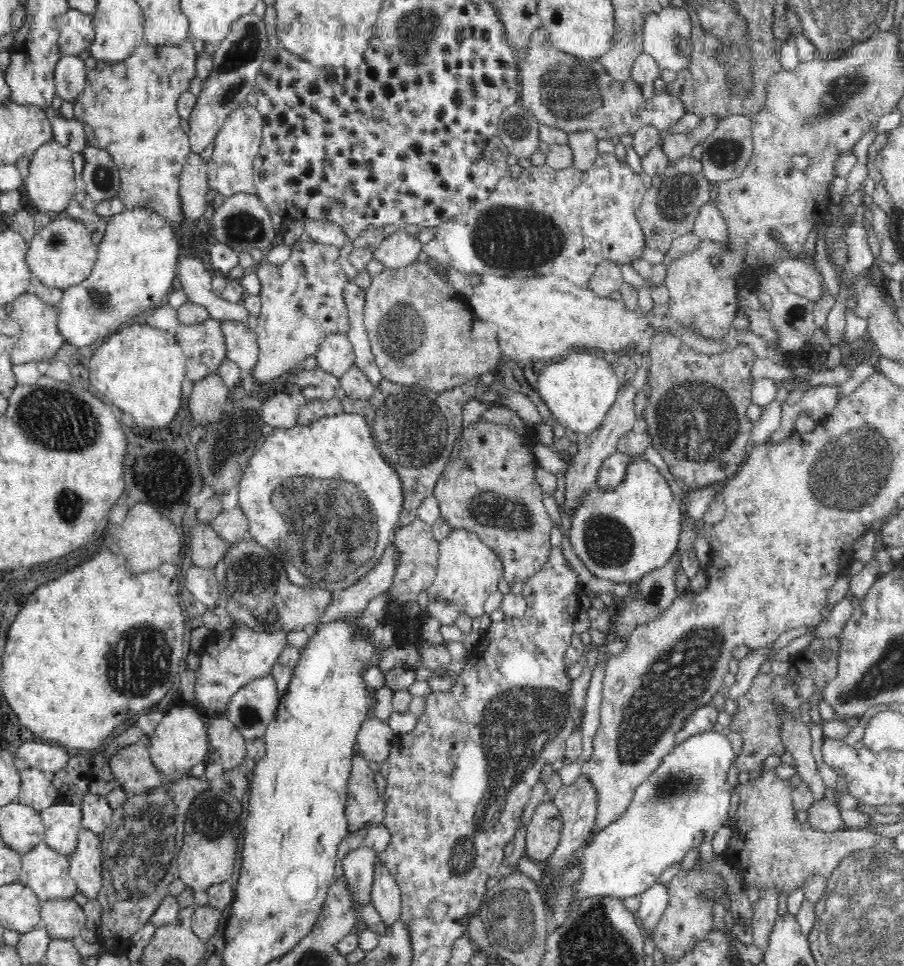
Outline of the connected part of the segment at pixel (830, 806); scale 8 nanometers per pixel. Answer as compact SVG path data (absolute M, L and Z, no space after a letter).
M826 796L820 799L814 798L805 811L808 814L805 824L814 831L834 832L844 826L845 822L842 820L840 809L832 799Z

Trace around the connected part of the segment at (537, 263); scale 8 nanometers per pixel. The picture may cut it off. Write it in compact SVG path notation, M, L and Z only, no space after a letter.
M604 154L597 157L592 168L587 172L578 172L574 168L567 170L556 171L546 165L532 166L532 168L516 169L512 174L506 174L496 184L496 188L484 201L477 203L472 208L464 211L462 215L451 219L449 222L442 223L435 229L434 240L422 246L422 250L430 259L436 261L436 265L448 265L455 268L466 275L479 278L483 275L505 276L505 277L533 277L536 275L549 275L554 273L557 276L568 279L571 284L586 286L594 274L598 263L604 259L614 259L623 266L624 264L632 264L634 260L640 258L641 250L643 249L644 239L641 225L636 217L637 208L643 204L646 194L645 184L642 182L642 175L636 174L632 168L627 166L620 167L616 163L616 156L614 154Z

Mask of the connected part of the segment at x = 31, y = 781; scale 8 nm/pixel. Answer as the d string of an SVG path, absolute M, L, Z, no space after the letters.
M29 767L20 771L21 784L18 801L37 811L58 802L58 794L51 775L43 770Z

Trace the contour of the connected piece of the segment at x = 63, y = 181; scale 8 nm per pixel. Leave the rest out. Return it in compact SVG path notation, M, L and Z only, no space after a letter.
M50 140L37 148L30 157L28 175L23 180L26 194L30 198L32 210L54 214L68 207L75 194L76 170L73 164L73 152L56 140Z

